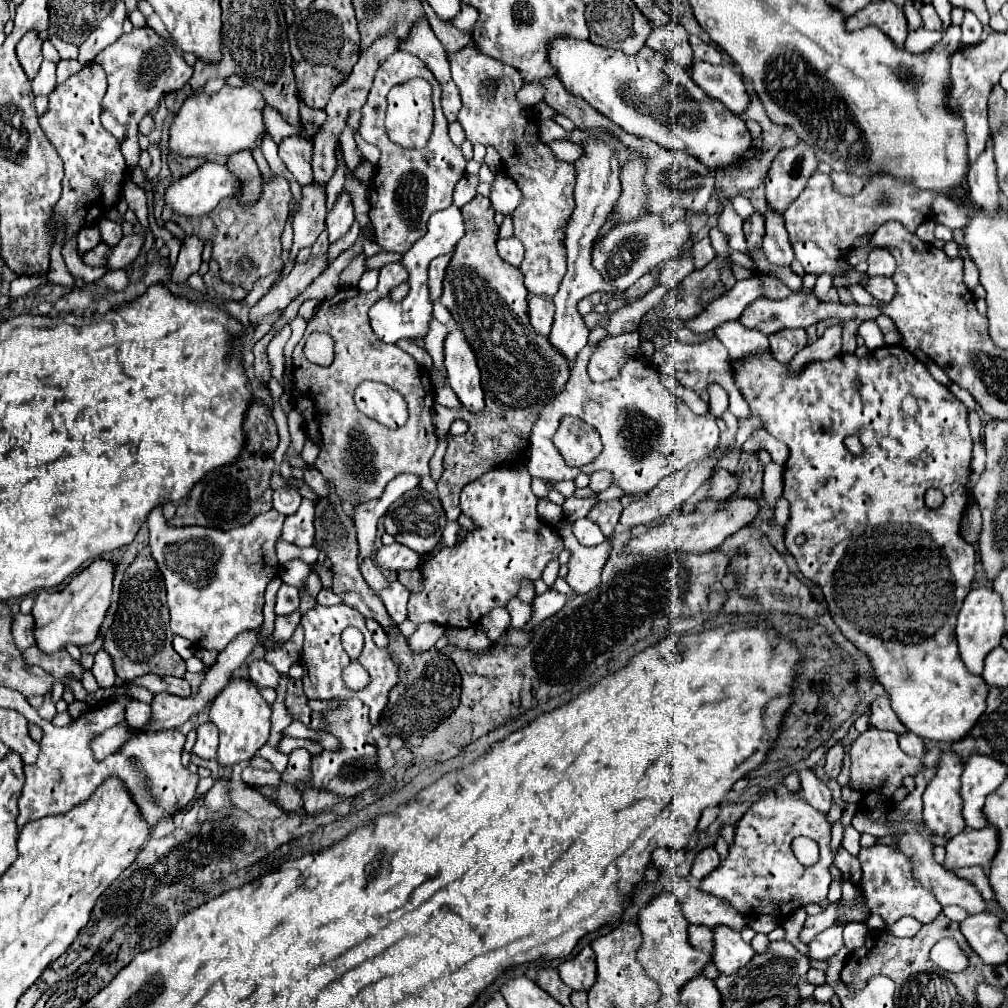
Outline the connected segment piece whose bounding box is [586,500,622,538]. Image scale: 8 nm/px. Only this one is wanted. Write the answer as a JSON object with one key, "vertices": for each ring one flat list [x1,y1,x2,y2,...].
{"vertices":[[608,500,608,502,598,502,590,514,586,518,590,518,594,524,600,526,602,534,606,538,610,538,610,534,614,532,616,524,618,524,618,518,620,518,620,512,622,512,622,504,620,500]]}

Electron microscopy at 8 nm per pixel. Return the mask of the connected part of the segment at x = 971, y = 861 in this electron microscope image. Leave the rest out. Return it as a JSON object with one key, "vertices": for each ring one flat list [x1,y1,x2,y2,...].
{"vertices":[[986,826,982,830,966,828,958,838,952,838,946,844,946,866,964,868,980,866,988,872,992,858,998,852,998,828]]}

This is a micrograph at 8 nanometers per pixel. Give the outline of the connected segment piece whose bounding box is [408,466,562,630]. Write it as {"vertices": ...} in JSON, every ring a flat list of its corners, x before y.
{"vertices":[[502,466,486,472,484,476,480,476,478,480,462,488,461,512,470,516,478,524,478,530,470,532,460,544,440,550,436,556,432,556,420,566,422,590,418,594,410,594,410,600,408,600,410,622,414,622,416,626,424,622,432,622,432,624,460,628,460,630,472,628,492,608,506,606,508,600,518,594,520,582,524,578,538,580,548,560,558,558,562,550,562,538,554,532,554,528,550,528,546,522,538,518,536,496,530,490,530,480,532,476,524,466]]}

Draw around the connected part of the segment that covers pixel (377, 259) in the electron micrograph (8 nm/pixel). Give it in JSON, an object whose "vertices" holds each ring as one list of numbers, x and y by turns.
{"vertices":[[388,252,388,254,376,254,376,256,370,256,370,258,366,258,366,264,368,264,368,268,376,268,376,270,380,270,382,266,386,266,386,264,390,264,390,262,398,262,402,256,398,256,398,254,394,254,394,252]]}

